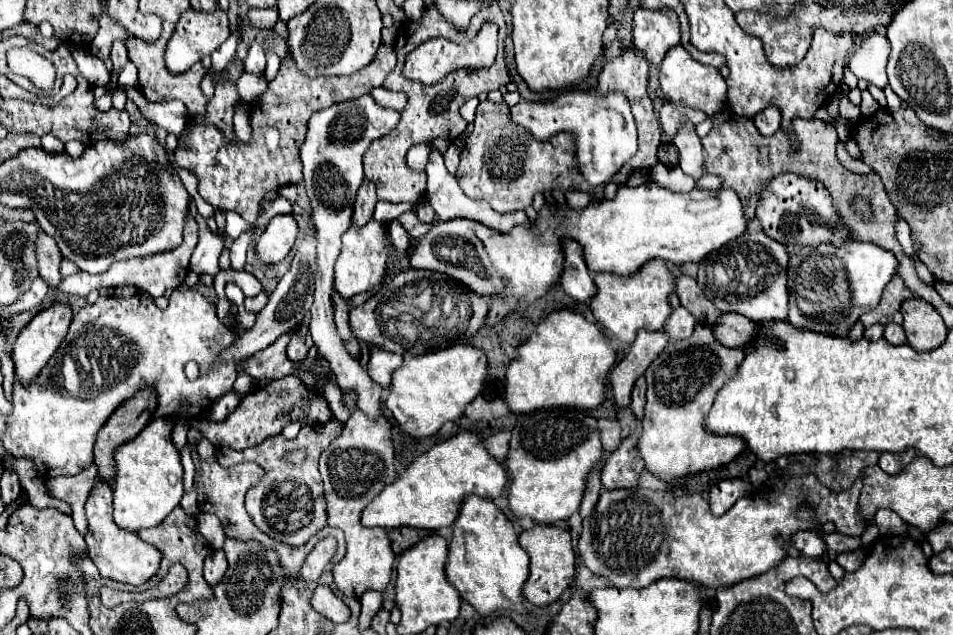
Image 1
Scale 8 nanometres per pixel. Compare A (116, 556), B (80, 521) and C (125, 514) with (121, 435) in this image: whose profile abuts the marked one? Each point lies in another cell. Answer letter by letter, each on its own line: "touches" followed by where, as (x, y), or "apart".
A: touches (105, 481)
B: touches (97, 469)
C: touches (125, 443)

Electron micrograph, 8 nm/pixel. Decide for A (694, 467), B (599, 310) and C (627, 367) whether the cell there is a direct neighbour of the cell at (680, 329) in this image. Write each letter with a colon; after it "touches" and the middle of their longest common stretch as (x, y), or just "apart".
A: touches (687, 337)
B: touches (666, 318)
C: touches (667, 333)

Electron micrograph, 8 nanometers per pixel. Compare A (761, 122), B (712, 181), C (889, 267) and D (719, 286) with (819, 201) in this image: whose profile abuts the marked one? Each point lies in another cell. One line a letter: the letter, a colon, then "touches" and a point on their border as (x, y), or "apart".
A: apart
B: apart
C: touches (820, 244)
D: touches (773, 238)

